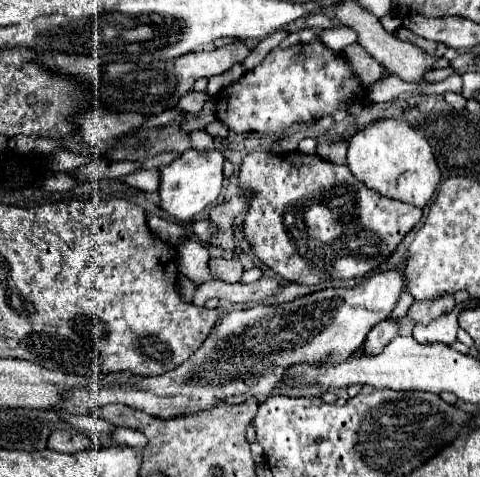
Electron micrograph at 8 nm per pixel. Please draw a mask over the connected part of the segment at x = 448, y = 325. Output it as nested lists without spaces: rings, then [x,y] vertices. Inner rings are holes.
[[[456,305],[452,309],[452,313],[430,321],[428,325],[414,325],[414,333],[412,337],[418,343],[446,343],[452,345],[456,341],[456,331],[458,331],[458,313],[462,311],[462,305]]]

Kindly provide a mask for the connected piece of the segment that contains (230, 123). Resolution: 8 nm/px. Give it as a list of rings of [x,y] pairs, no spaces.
[[[300,43],[288,49],[272,49],[266,59],[236,83],[218,93],[216,117],[232,133],[276,133],[294,123],[312,123],[326,113],[334,113],[340,101],[350,101],[342,81],[354,79],[342,53],[334,53],[318,43]]]

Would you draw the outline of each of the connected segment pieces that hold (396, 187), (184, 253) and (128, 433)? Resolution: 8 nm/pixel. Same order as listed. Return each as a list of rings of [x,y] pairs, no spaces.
[[[394,117],[378,119],[358,129],[356,135],[352,135],[352,139],[348,141],[346,165],[352,175],[366,187],[382,191],[386,197],[400,199],[416,207],[424,207],[440,185],[440,169],[424,133],[410,123]]]
[[[188,241],[186,245],[178,247],[180,253],[180,273],[186,275],[192,283],[202,285],[202,283],[210,283],[216,281],[216,275],[212,275],[212,271],[208,269],[208,249],[202,243],[196,241]]]
[[[118,427],[110,433],[112,441],[116,445],[130,445],[130,447],[144,447],[146,441],[144,441],[144,435],[134,431],[134,429],[124,429],[124,427]]]

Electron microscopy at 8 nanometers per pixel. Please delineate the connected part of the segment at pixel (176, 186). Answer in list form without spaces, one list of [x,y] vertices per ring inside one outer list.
[[[210,149],[210,151],[184,151],[174,163],[160,169],[160,207],[180,221],[190,221],[196,213],[206,209],[222,191],[222,167],[230,149]]]

